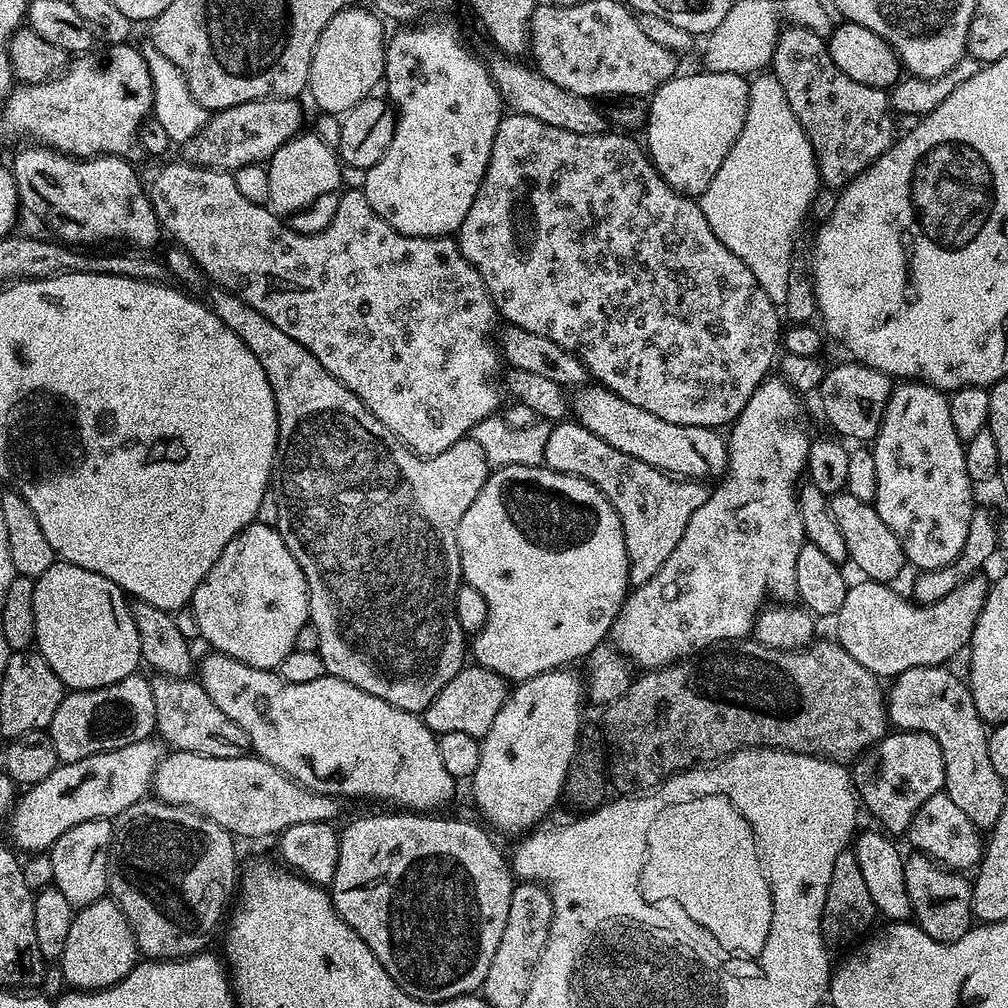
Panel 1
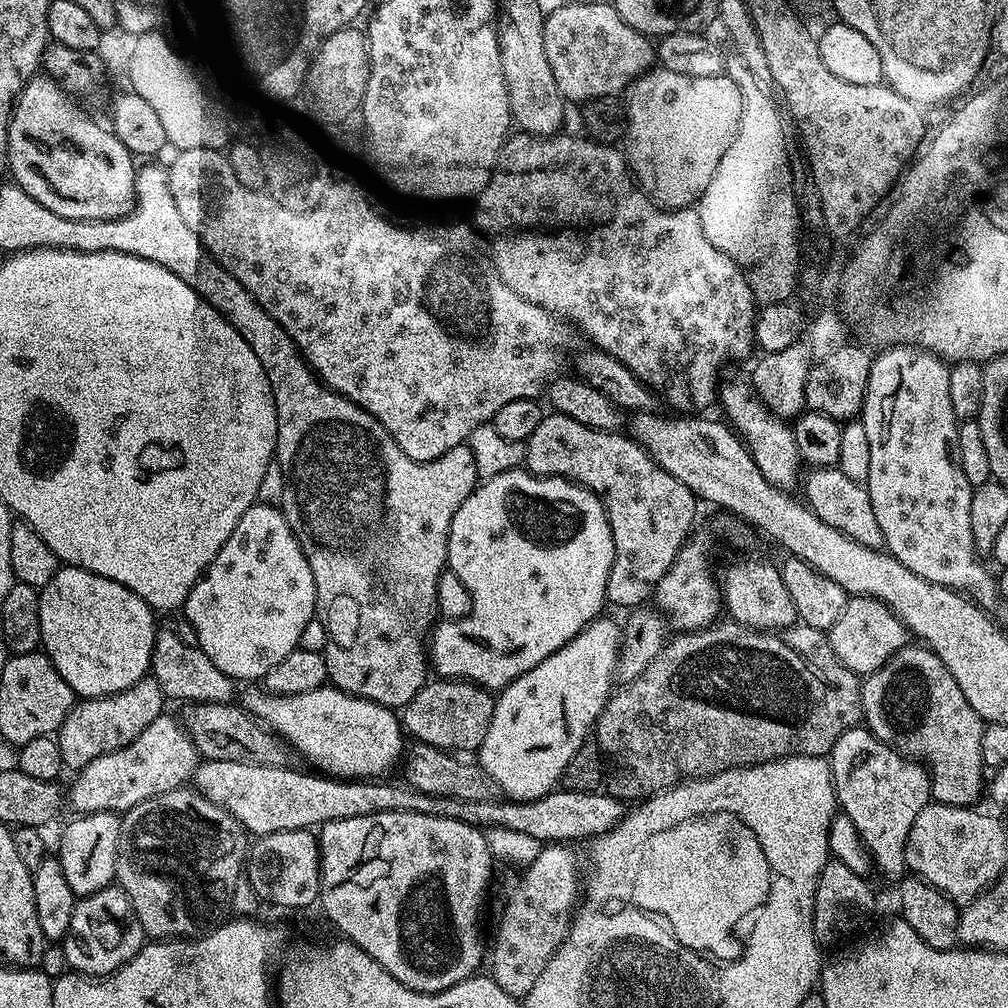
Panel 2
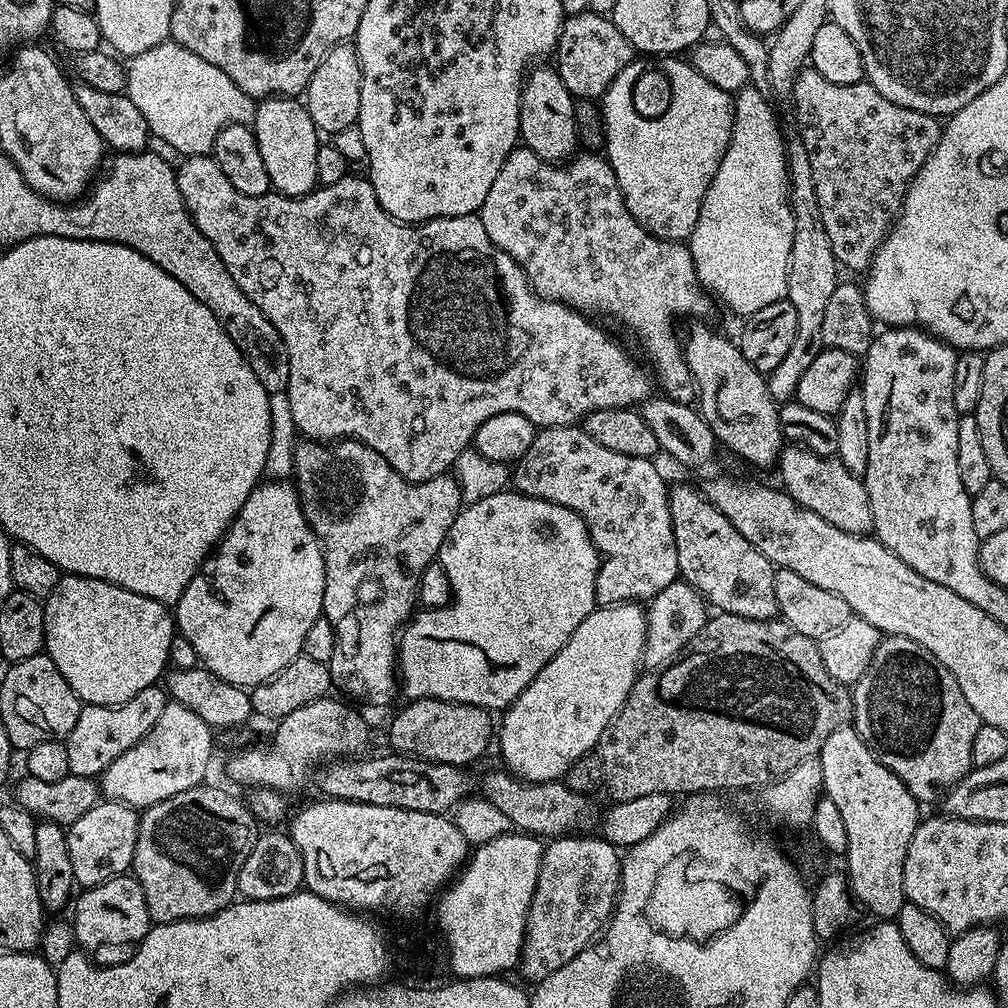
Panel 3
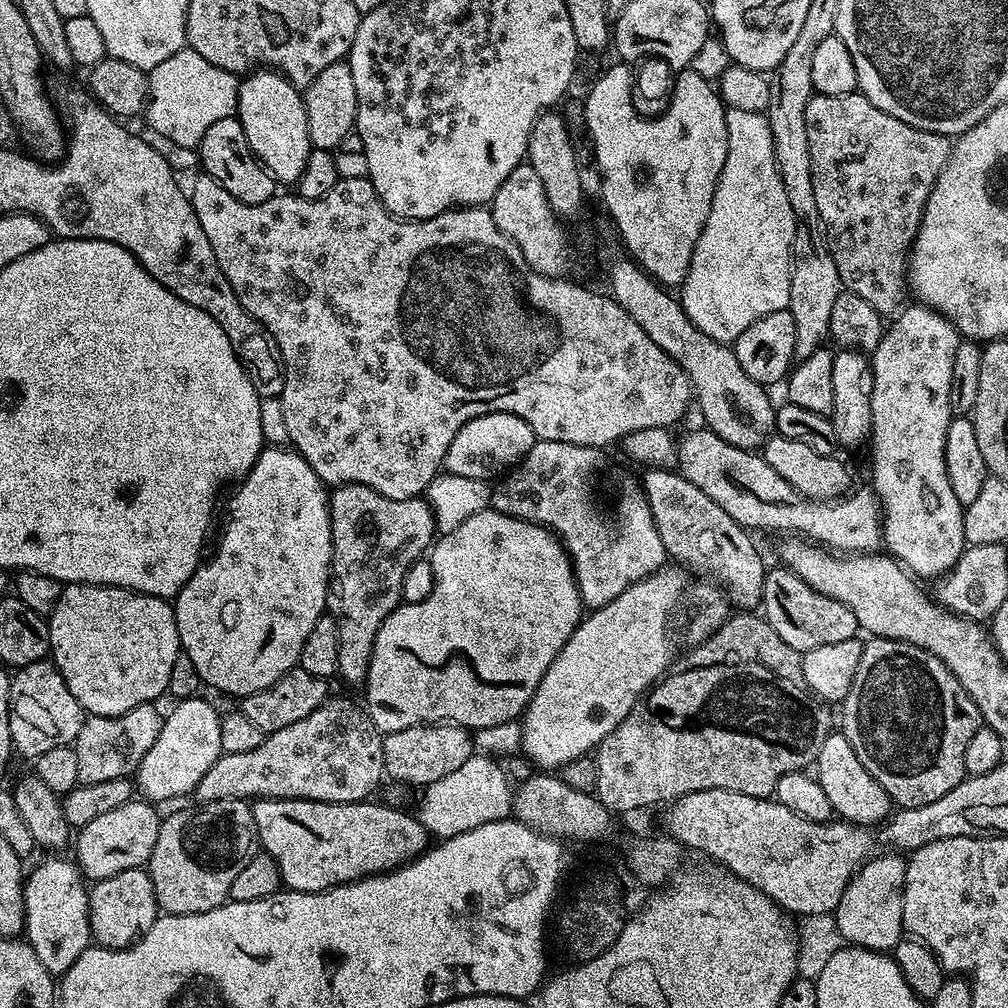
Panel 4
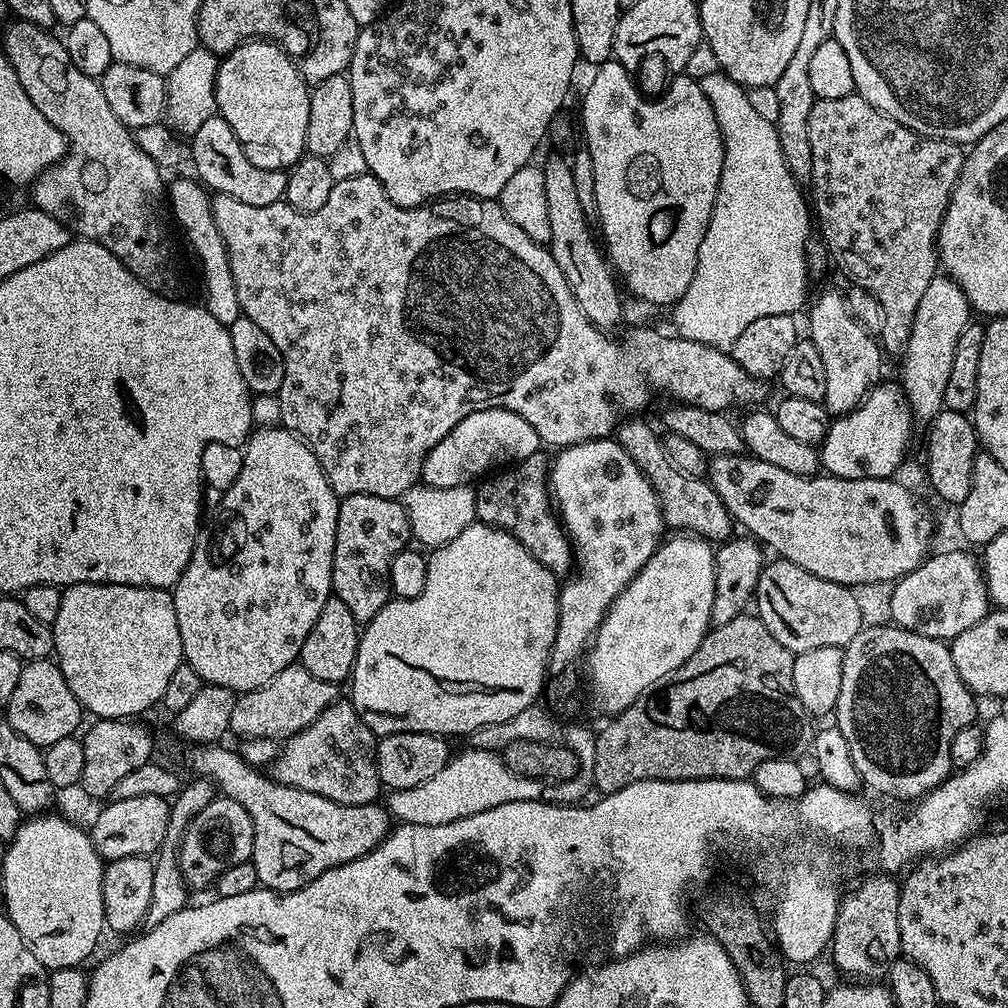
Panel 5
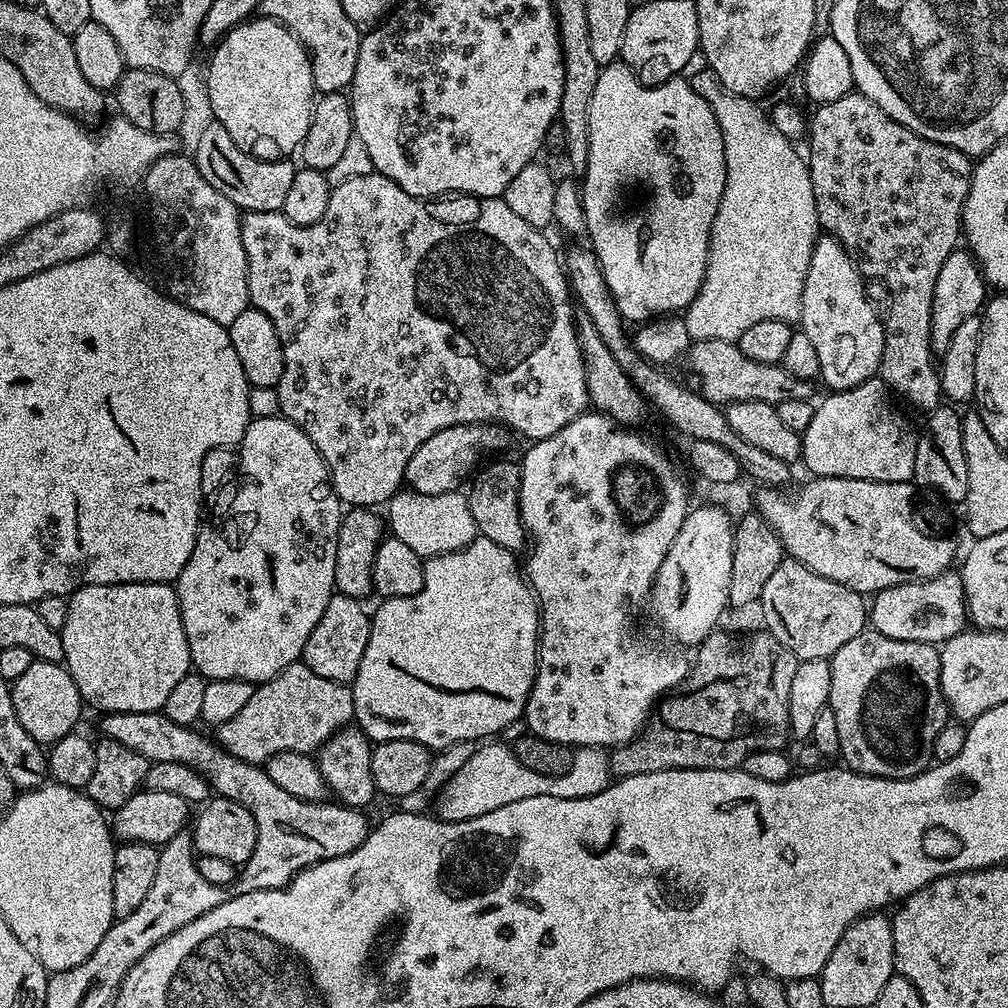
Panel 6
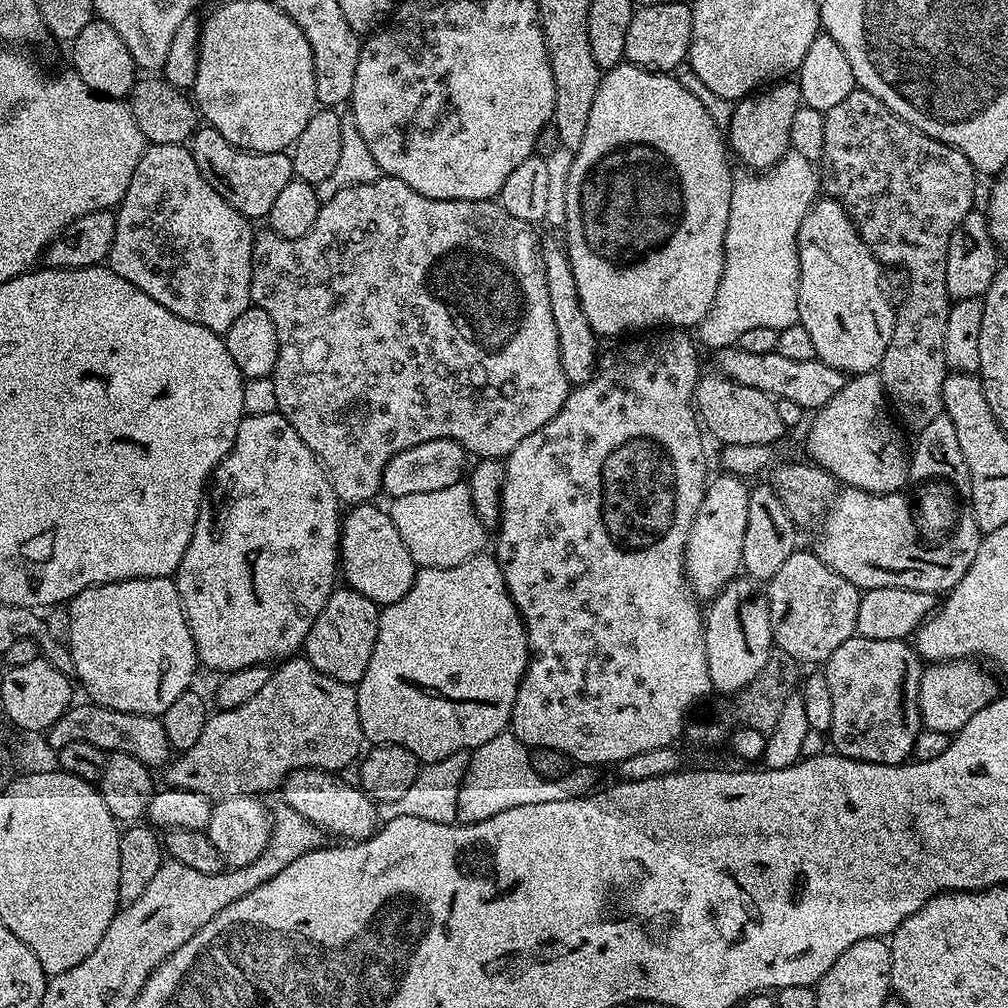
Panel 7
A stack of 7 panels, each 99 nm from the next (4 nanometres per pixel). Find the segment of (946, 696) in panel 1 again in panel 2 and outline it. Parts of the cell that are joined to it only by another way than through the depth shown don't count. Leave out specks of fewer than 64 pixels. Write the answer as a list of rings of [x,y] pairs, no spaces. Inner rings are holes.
[[[927,646],[900,648],[894,656],[876,672],[867,673],[860,690],[864,706],[863,723],[877,740],[891,744],[897,752],[913,760],[923,761],[932,781],[931,799],[937,804],[949,804],[959,808],[975,805],[980,791],[986,788],[986,769],[982,758],[982,730],[985,721],[970,706],[966,694],[954,682],[954,674],[940,661],[939,656]]]

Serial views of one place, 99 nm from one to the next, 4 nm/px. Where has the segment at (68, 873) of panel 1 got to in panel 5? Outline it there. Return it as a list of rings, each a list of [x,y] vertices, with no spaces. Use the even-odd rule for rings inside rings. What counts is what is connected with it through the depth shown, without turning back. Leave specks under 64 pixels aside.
[[[147,796],[146,798],[122,798],[112,800],[96,816],[90,827],[92,845],[98,850],[101,860],[117,860],[131,856],[147,856],[159,853],[166,828],[169,801],[163,796]]]

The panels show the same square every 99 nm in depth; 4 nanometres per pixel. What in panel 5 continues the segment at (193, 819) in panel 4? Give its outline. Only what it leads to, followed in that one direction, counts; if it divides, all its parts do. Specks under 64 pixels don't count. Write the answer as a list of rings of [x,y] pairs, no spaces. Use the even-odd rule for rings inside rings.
[[[226,795],[215,798],[188,826],[185,828],[185,836],[180,846],[180,872],[184,875],[184,883],[189,889],[204,888],[215,885],[216,880],[230,866],[247,864],[252,858],[254,846],[254,826],[250,814],[238,802],[234,802]]]

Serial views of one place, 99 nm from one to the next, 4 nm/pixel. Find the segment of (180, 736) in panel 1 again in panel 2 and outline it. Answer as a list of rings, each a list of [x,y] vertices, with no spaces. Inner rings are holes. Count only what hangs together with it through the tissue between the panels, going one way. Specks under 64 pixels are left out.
[[[235,703],[226,704],[190,704],[183,710],[182,727],[194,742],[197,753],[204,760],[225,760],[226,762],[242,762],[258,766],[274,766],[287,768],[293,763],[293,753],[287,744],[265,728],[256,717],[245,712],[243,707]]]

